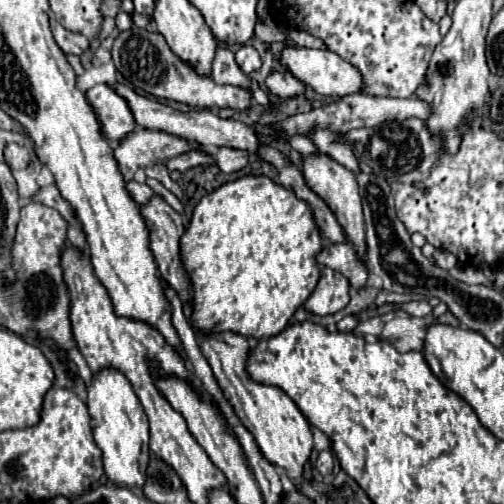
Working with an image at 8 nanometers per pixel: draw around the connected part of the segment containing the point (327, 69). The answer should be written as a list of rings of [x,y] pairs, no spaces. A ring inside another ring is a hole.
[[[286,45],[280,53],[280,63],[302,83],[310,85],[316,93],[320,95],[350,95],[350,93],[360,93],[362,91],[362,77],[358,69],[354,69],[350,63],[342,61],[336,53],[332,51],[322,51],[322,49],[308,49],[308,47],[298,47],[298,45]]]

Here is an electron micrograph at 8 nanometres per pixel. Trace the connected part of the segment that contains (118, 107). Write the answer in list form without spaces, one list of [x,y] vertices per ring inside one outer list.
[[[96,85],[88,89],[86,101],[90,103],[100,121],[102,135],[110,141],[118,143],[122,137],[126,137],[126,133],[134,129],[136,121],[130,113],[130,107],[110,85]]]

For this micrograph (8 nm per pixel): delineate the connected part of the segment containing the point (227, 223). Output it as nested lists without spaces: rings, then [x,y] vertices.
[[[266,175],[240,177],[202,197],[180,239],[182,265],[192,285],[192,329],[206,331],[210,335],[234,331],[256,339],[278,335],[320,279],[316,255],[322,245],[324,243],[310,207],[298,199],[294,191],[276,185]]]

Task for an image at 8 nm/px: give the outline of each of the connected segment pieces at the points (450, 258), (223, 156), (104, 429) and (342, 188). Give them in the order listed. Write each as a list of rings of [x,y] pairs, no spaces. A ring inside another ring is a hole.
[[[436,249],[434,261],[436,261],[436,265],[442,267],[442,269],[452,269],[452,267],[456,267],[456,257],[454,257],[452,253],[444,251],[444,249]]]
[[[220,147],[216,151],[216,163],[224,173],[240,171],[242,167],[248,165],[248,151],[232,149],[232,147]]]
[[[102,369],[100,373],[94,375],[86,391],[88,391],[88,411],[92,419],[94,443],[102,449],[106,477],[116,485],[142,489],[146,481],[148,459],[150,459],[150,447],[148,447],[150,433],[148,433],[146,413],[132,385],[120,371]]]
[[[312,155],[312,157],[306,157],[304,161],[304,167],[302,167],[302,173],[304,173],[304,179],[306,179],[306,185],[316,193],[320,195],[326,205],[330,207],[330,211],[336,215],[344,235],[346,235],[346,241],[354,247],[354,251],[358,253],[358,257],[362,259],[364,253],[366,253],[366,231],[364,231],[364,215],[362,215],[362,203],[360,203],[360,195],[358,195],[358,183],[356,183],[356,177],[352,171],[348,171],[346,167],[342,167],[340,163],[336,163],[334,159],[326,157],[326,155]]]

